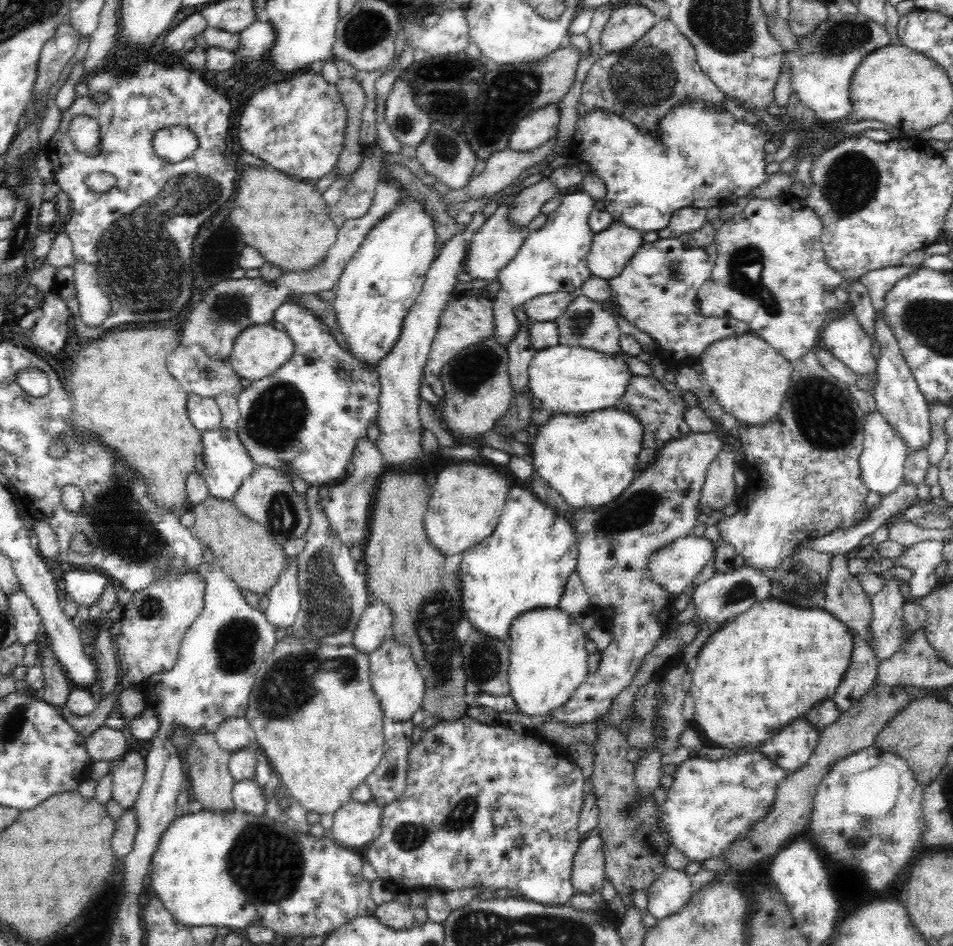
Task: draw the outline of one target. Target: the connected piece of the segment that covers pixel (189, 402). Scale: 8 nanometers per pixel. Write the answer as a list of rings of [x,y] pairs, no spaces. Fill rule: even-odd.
[[[190,393],[185,400],[187,413],[198,432],[216,429],[221,426],[221,410],[212,397],[201,397]]]

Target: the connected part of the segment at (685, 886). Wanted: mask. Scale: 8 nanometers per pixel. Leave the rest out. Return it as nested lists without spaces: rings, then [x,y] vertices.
[[[666,868],[646,888],[648,899],[646,912],[653,914],[658,921],[676,914],[690,900],[693,890],[691,878],[684,870]]]

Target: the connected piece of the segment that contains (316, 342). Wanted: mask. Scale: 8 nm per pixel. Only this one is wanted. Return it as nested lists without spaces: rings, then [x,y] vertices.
[[[289,297],[276,308],[273,319],[273,322],[284,325],[283,331],[294,341],[295,352],[287,364],[270,376],[252,382],[239,394],[237,401],[241,417],[237,434],[257,466],[274,466],[285,478],[300,478],[309,486],[336,484],[348,475],[356,440],[364,438],[368,426],[377,420],[381,391],[378,367],[356,363],[351,354],[340,347],[326,325]]]

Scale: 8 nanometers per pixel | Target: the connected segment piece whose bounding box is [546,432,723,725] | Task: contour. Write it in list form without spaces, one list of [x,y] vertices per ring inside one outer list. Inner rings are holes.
[[[690,432],[686,436],[670,440],[660,450],[656,462],[637,474],[635,480],[618,498],[600,508],[584,508],[584,511],[572,508],[576,522],[575,535],[580,535],[575,571],[584,584],[591,605],[601,610],[614,609],[611,616],[613,627],[610,630],[612,641],[603,651],[602,660],[596,672],[589,674],[586,680],[576,688],[575,694],[570,696],[568,703],[563,708],[556,708],[556,711],[548,716],[546,722],[582,725],[595,722],[597,718],[606,714],[616,696],[632,682],[640,664],[654,649],[656,640],[660,640],[663,636],[663,628],[658,624],[657,616],[659,610],[672,604],[672,601],[670,594],[660,588],[660,585],[652,583],[647,570],[648,557],[652,556],[656,549],[664,548],[665,544],[693,534],[698,514],[703,506],[700,502],[702,501],[701,490],[708,467],[722,448],[722,441],[716,437],[715,432]]]

